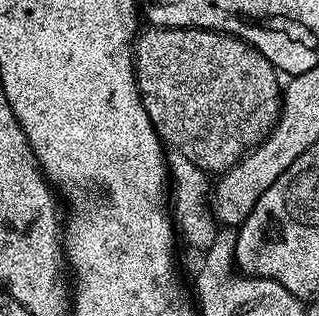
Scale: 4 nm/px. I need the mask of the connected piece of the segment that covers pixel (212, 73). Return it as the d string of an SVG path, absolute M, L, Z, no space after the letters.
M150 26L139 31L132 45L132 55L138 93L163 145L171 149L174 147L181 159L200 166L207 174L227 172L247 152L257 148L278 121L283 90L280 80L278 84L279 73L270 65L268 58L264 58L264 54L237 36L213 32L207 28Z

